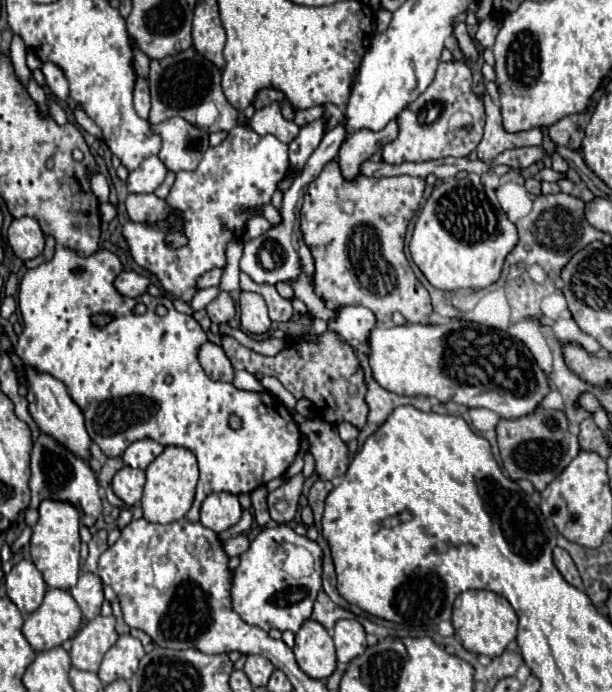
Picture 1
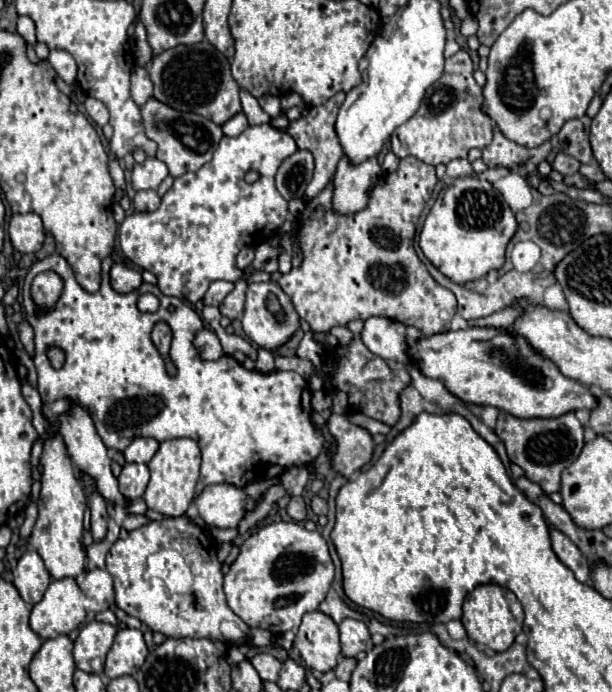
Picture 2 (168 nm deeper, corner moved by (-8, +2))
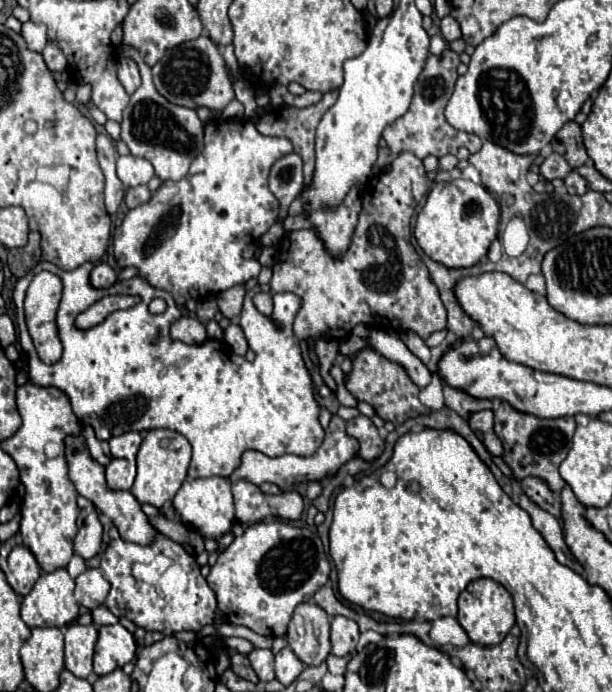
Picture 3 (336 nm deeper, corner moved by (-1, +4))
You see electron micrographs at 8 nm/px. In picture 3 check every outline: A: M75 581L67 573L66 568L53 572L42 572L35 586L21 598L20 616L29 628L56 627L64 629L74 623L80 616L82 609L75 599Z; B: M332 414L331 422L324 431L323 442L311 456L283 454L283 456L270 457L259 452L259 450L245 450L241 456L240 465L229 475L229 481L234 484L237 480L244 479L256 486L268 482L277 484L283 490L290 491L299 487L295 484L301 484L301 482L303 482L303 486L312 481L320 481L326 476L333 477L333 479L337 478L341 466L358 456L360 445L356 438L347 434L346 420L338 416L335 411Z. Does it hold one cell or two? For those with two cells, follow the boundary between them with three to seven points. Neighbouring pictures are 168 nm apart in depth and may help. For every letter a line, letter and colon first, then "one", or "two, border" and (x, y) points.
A: one
B: one

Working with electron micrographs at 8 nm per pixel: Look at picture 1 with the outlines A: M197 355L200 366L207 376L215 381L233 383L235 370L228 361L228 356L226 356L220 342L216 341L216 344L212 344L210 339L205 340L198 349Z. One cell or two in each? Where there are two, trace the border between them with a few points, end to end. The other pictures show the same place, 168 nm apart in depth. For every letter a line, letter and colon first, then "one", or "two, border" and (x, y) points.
A: one

